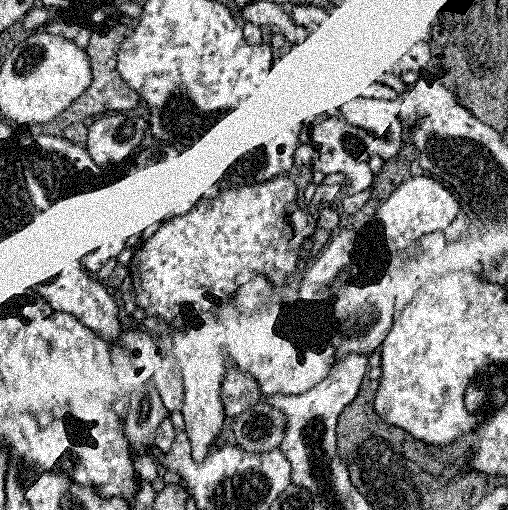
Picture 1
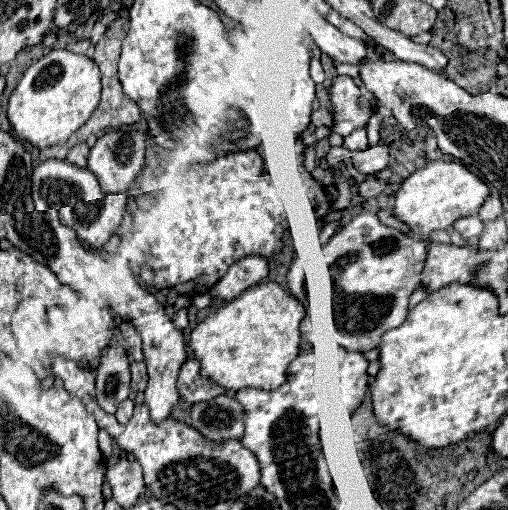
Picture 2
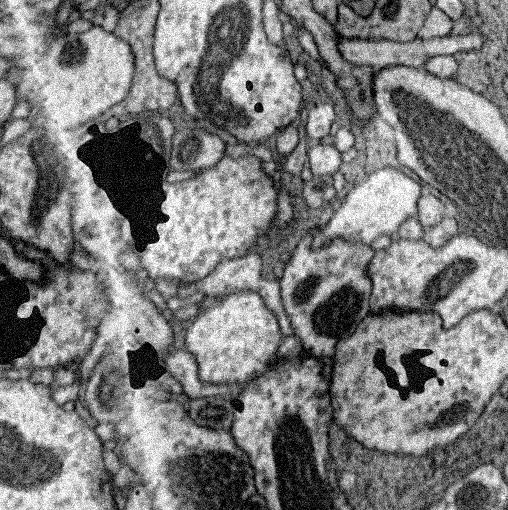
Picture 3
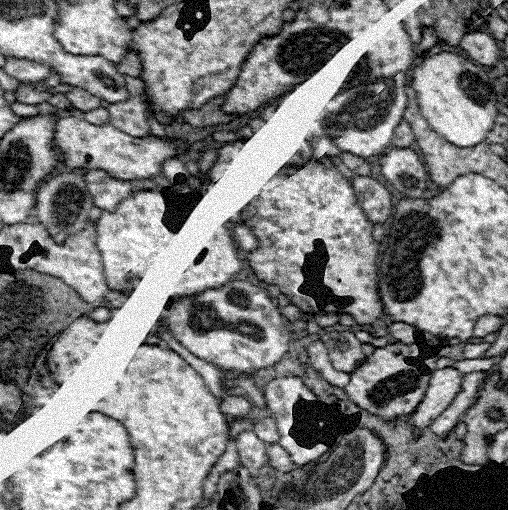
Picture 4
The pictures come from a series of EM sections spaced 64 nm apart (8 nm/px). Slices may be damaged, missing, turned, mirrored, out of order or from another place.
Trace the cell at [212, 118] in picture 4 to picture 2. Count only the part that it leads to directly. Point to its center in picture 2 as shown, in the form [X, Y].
[130, 333]

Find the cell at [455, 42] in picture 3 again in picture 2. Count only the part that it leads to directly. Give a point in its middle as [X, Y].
[342, 49]

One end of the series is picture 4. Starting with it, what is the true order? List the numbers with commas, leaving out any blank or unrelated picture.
4, 1, 2, 3

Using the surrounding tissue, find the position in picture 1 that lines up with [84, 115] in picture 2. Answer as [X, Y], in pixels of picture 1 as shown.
[75, 97]

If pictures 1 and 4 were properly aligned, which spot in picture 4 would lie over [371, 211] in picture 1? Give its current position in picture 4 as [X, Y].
[306, 367]

